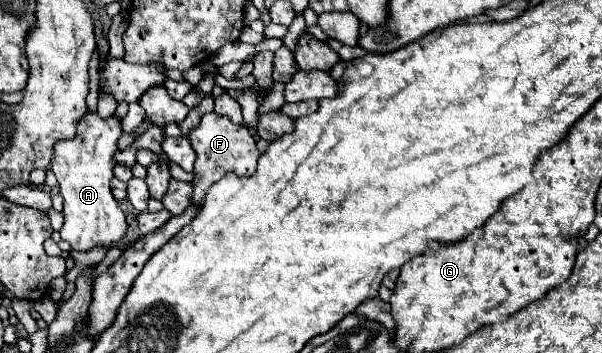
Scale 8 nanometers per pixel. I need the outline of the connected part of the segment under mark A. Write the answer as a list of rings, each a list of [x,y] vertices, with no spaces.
[[[87,111],[77,121],[77,135],[55,143],[51,169],[65,199],[65,223],[59,233],[61,239],[71,243],[73,251],[87,251],[95,245],[113,247],[127,231],[125,215],[109,187],[109,181],[113,179],[117,139],[121,133],[123,125],[117,115],[103,119],[97,111]]]

